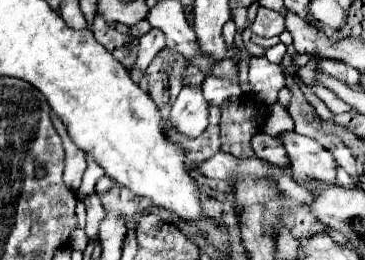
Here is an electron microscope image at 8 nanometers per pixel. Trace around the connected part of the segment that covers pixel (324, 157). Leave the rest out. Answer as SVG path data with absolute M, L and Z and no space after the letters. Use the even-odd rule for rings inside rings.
M283 133L279 137L289 153L293 167L293 181L297 185L309 185L311 181L321 181L333 185L337 179L337 163L333 155L321 147L315 139L303 137L299 133Z

